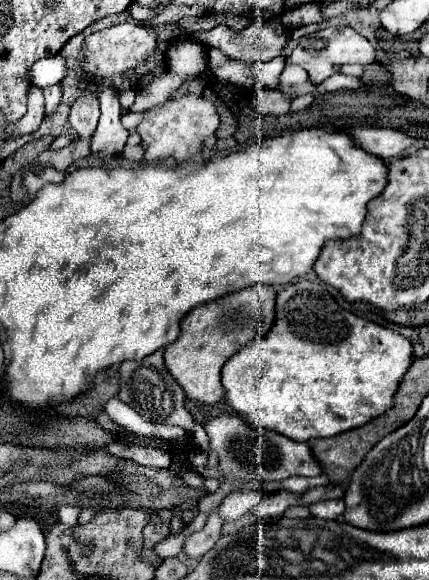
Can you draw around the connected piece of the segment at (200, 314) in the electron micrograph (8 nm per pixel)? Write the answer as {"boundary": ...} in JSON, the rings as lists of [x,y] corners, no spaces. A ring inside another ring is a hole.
{"boundary":[[[254,284],[250,288],[206,302],[184,316],[180,322],[180,336],[176,342],[164,348],[164,360],[168,372],[184,388],[188,398],[202,404],[216,404],[224,398],[220,370],[234,352],[270,330],[274,324],[274,298],[276,290],[272,286]]]}

